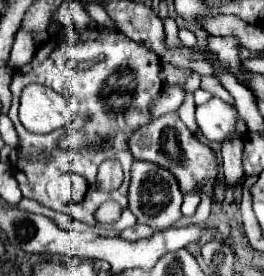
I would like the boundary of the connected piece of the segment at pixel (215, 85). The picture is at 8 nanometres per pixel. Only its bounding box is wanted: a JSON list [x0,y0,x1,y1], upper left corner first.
[201,76,235,106]

